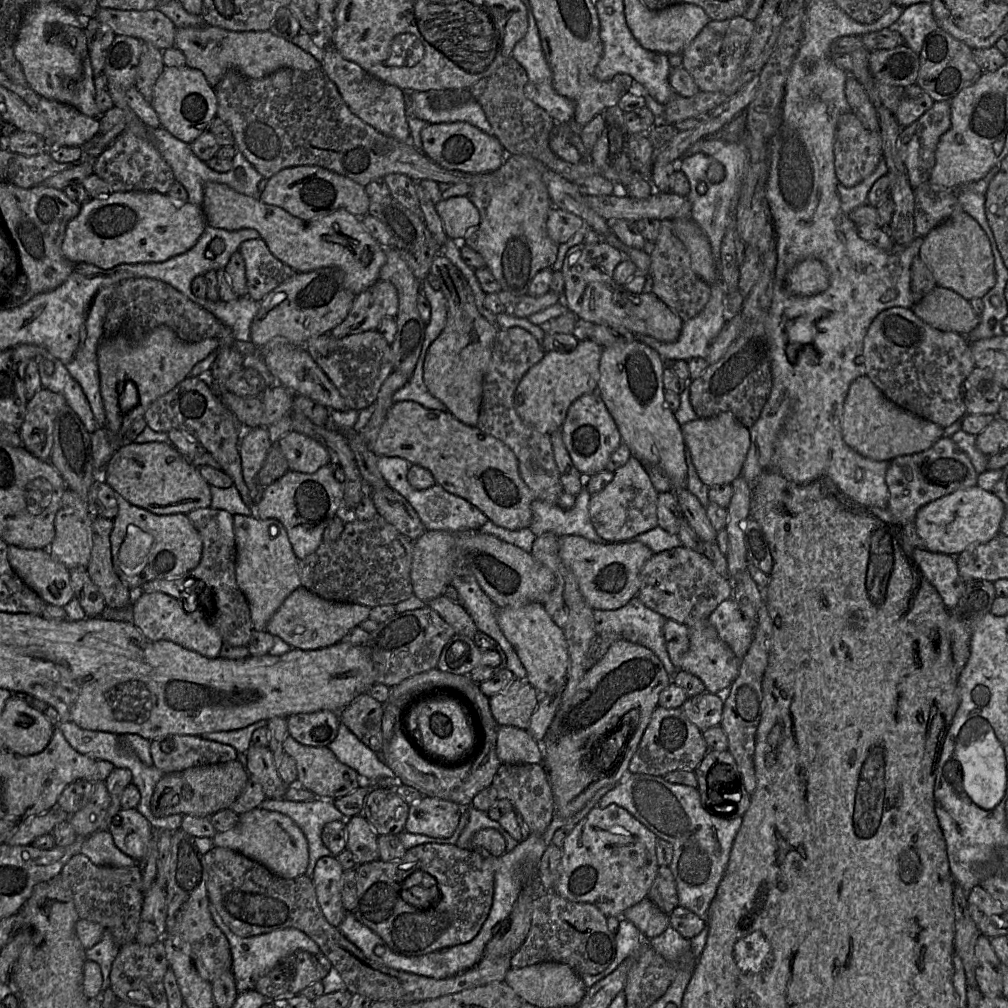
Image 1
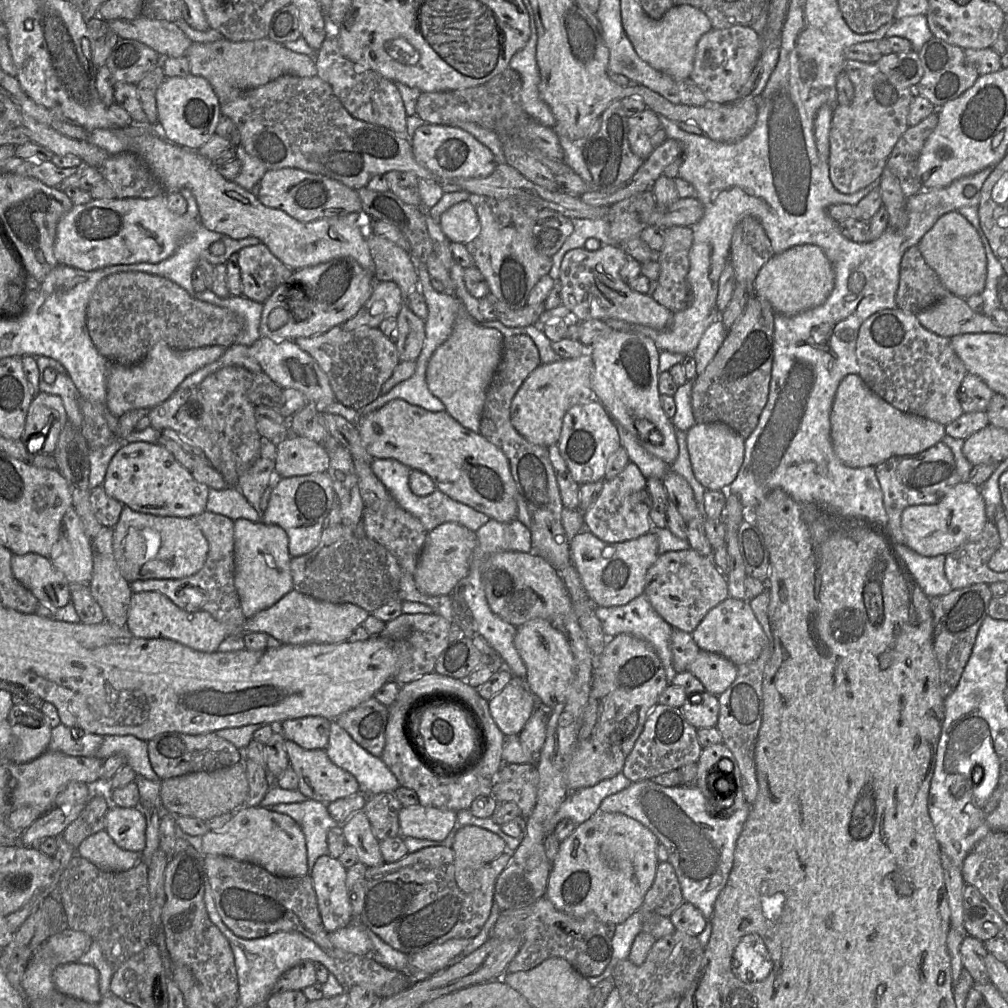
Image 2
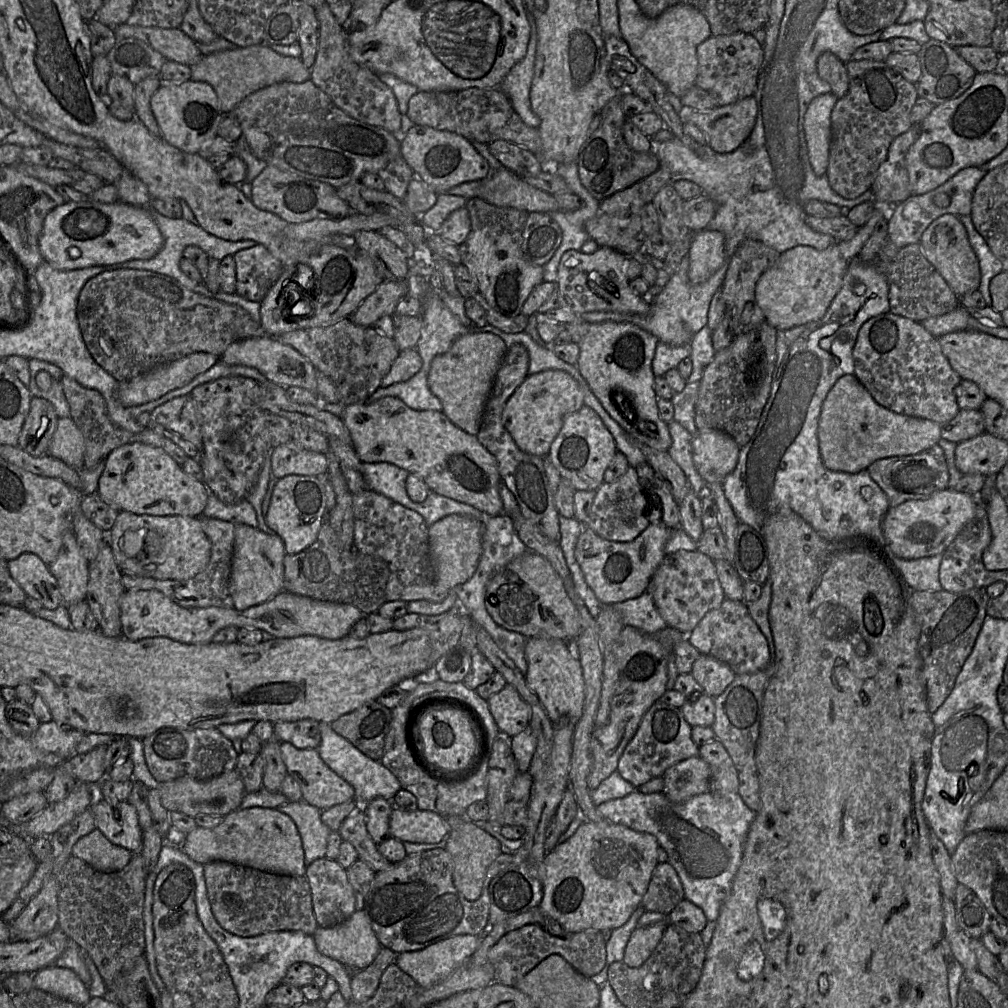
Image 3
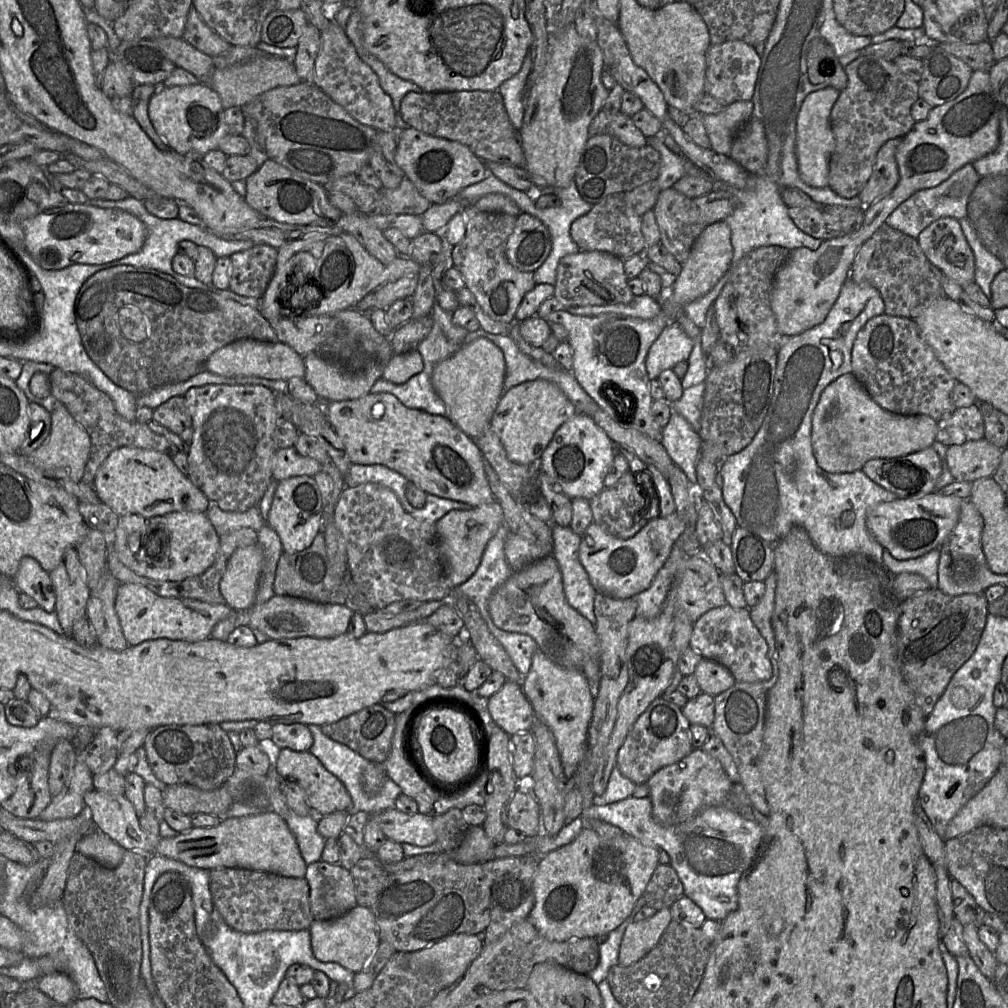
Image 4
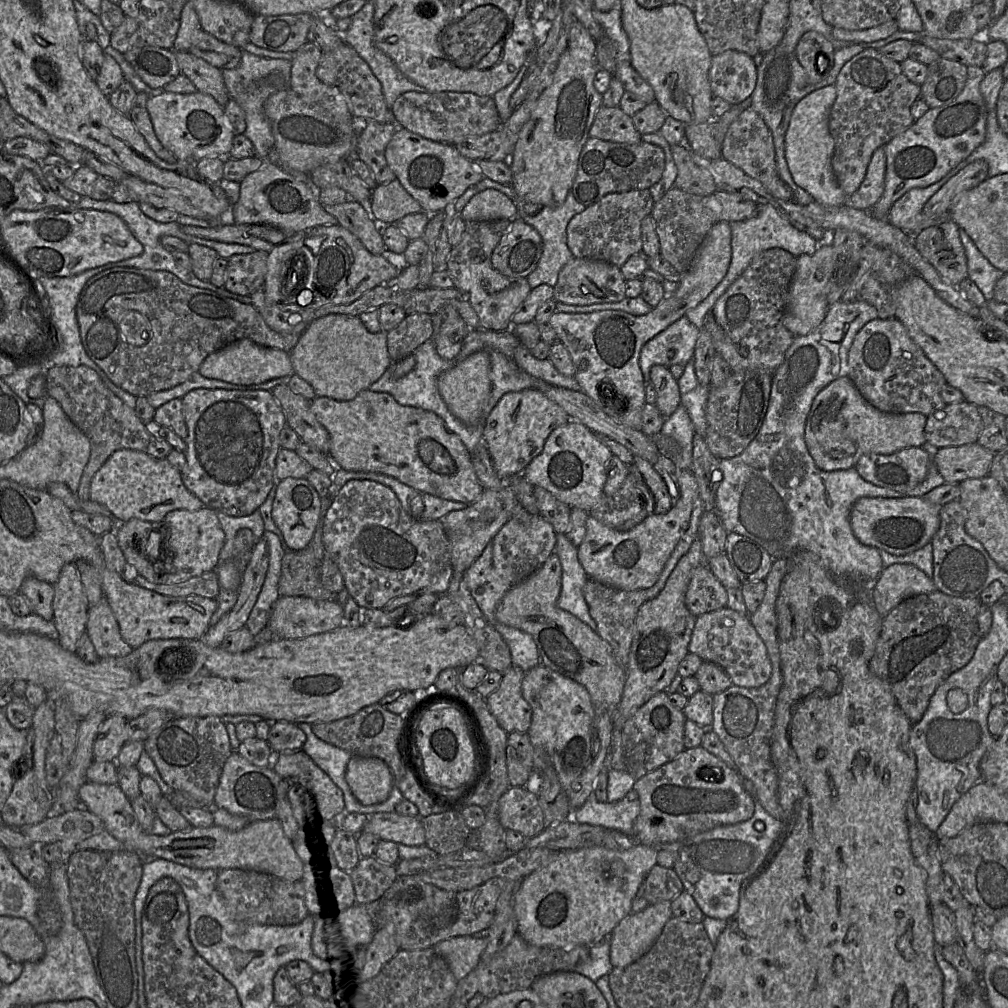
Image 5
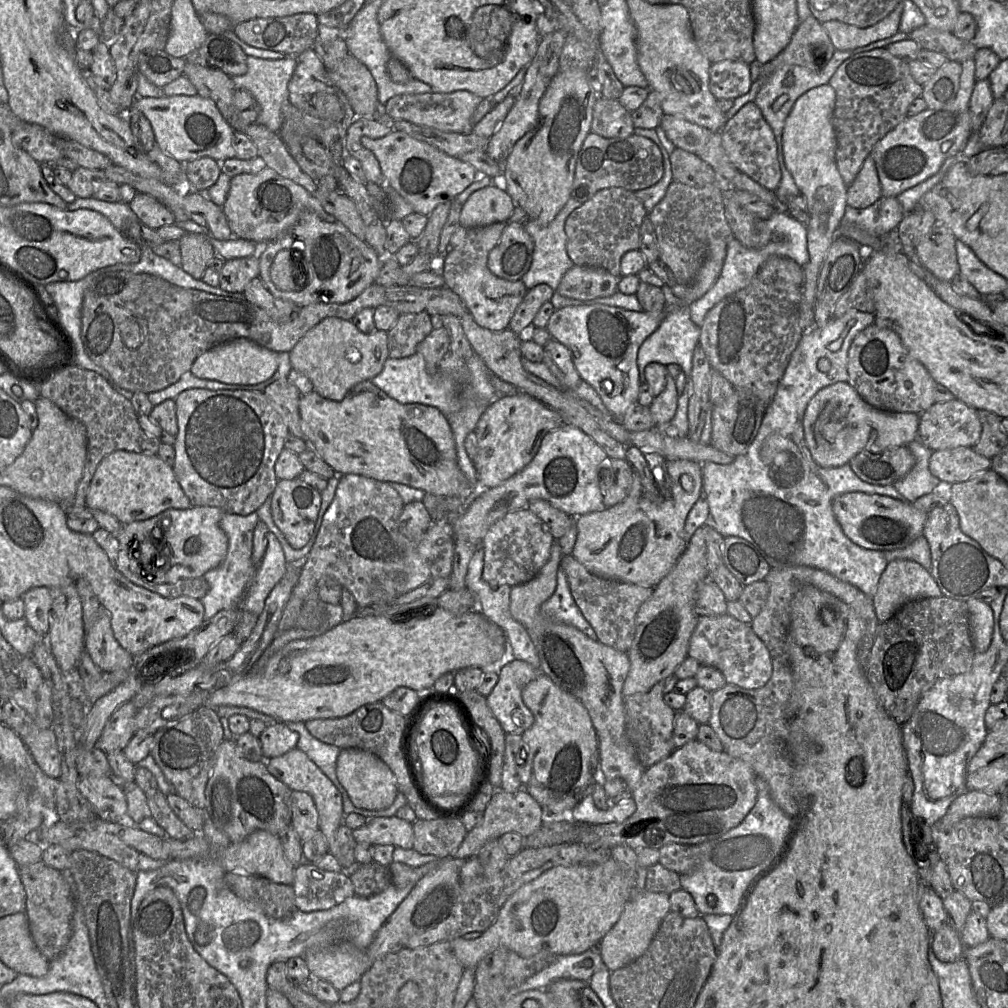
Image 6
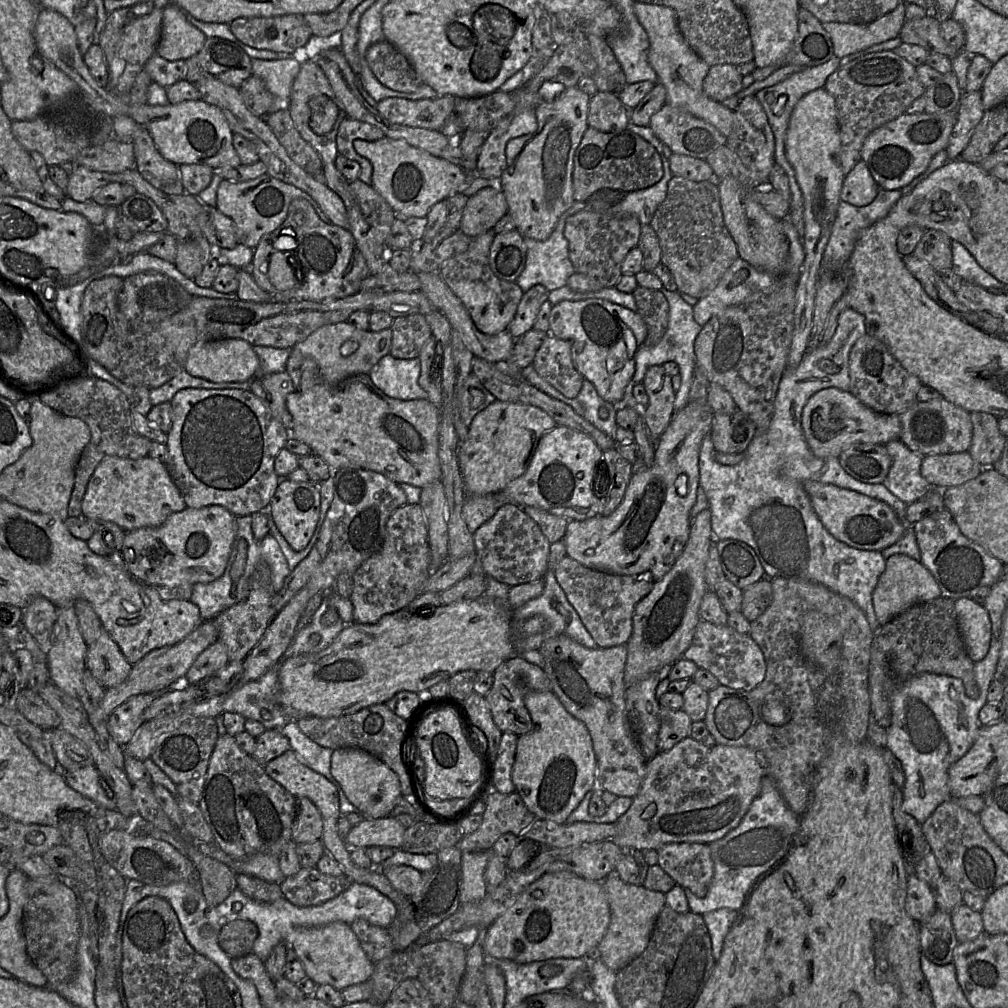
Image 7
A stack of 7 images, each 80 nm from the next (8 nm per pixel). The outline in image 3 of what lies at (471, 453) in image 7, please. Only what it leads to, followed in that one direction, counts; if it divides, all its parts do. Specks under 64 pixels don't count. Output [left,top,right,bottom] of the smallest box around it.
[502,370,584,457]

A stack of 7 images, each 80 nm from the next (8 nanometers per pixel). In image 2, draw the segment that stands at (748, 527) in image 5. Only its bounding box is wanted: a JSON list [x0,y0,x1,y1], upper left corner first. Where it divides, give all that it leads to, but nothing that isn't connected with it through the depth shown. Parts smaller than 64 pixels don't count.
[727,250,953,598]

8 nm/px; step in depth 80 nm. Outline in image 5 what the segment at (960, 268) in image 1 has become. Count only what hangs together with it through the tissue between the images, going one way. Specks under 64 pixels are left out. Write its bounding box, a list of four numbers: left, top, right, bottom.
[911,220,968,286]

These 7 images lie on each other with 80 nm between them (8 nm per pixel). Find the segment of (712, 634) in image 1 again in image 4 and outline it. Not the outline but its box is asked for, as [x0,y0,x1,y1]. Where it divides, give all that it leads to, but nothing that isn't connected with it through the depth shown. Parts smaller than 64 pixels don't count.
[694,658,736,697]

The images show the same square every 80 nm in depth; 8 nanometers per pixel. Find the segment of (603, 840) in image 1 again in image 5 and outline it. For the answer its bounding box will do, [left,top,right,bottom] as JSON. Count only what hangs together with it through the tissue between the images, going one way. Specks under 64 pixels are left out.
[514,842,657,948]

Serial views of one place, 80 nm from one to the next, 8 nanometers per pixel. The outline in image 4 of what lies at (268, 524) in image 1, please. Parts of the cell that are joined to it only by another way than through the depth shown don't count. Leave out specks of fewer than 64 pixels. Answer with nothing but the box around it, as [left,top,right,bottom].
[220,544,263,611]

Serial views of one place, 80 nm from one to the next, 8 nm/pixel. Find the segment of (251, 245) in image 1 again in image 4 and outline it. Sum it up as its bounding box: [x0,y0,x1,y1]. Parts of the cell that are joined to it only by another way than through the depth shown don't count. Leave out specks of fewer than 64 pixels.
[228,244,277,299]

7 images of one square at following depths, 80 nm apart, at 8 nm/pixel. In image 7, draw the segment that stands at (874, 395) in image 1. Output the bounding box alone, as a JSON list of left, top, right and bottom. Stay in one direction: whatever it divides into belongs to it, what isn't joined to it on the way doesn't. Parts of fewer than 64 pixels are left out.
[802,388,901,459]

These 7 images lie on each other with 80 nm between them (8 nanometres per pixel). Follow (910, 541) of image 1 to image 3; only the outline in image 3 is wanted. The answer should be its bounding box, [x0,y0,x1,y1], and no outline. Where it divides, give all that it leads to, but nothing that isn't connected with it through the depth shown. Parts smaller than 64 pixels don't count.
[867,444,949,508]

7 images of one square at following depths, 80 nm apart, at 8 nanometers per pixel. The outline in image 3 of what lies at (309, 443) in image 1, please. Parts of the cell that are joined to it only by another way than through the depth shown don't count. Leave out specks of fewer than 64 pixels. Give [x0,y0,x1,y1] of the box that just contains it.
[271,439,326,479]

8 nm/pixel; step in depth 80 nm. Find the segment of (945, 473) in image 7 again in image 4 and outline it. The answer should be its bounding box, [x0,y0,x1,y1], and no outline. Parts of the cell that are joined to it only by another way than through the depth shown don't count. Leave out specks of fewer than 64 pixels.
[946,438,1003,481]

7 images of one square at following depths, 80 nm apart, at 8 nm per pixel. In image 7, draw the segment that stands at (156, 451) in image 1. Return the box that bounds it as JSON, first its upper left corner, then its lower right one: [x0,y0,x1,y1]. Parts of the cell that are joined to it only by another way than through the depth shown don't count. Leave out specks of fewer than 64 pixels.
[82,456,186,531]

